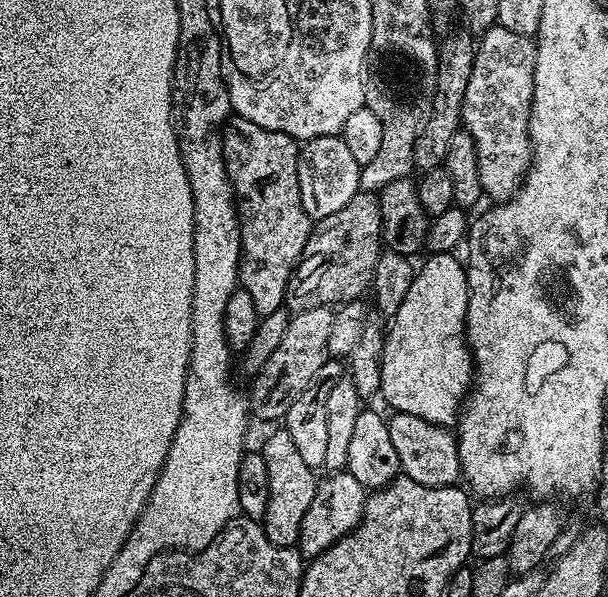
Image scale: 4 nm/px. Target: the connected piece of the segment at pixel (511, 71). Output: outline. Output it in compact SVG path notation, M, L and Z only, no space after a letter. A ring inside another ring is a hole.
M499 22L488 28L480 37L472 57L472 73L466 86L460 119L465 131L474 138L478 154L478 172L482 178L482 190L492 202L512 199L524 186L524 179L532 167L532 138L528 133L534 98L534 74L536 70L536 42L526 34L514 34Z

